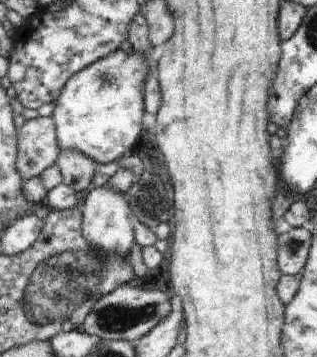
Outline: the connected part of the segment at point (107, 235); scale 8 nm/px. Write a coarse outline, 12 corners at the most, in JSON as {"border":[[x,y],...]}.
{"border":[[92,188],[78,203],[93,248],[129,255],[136,243],[127,193]]}

